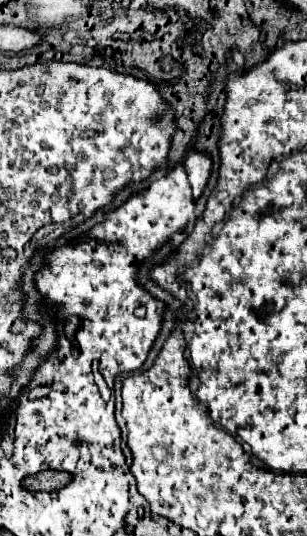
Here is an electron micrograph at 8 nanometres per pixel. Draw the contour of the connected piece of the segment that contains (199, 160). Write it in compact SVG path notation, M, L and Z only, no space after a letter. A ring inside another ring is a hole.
M192 152L186 158L184 166L186 166L186 172L188 172L188 182L190 182L190 188L192 188L192 196L194 196L194 200L198 200L200 194L204 192L204 188L206 188L210 172L212 172L212 158L204 152Z

